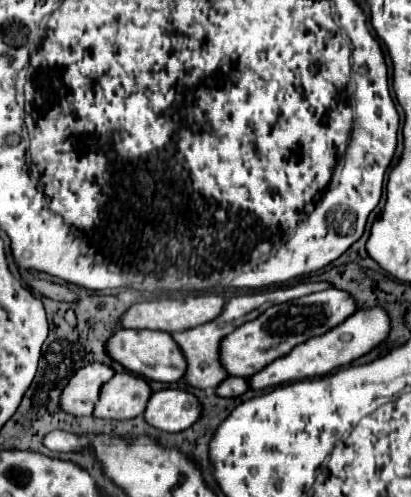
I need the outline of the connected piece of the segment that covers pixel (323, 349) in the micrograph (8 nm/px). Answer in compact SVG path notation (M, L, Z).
M381 306L361 308L357 314L347 318L343 324L339 324L331 332L327 332L323 336L315 336L315 338L295 346L287 356L277 358L273 364L269 364L267 368L263 368L255 376L251 376L249 378L251 388L253 390L261 390L261 388L269 388L269 386L279 386L279 384L285 384L285 382L301 380L301 378L325 376L331 370L335 370L339 366L347 366L353 360L369 354L375 346L379 346L381 342L385 342L389 338L389 332L391 332L391 318L389 318L385 308L381 308Z

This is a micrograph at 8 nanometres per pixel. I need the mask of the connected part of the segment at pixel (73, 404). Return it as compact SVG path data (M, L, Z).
M101 362L87 364L69 380L63 394L59 396L61 408L73 416L93 414L101 386L105 384L105 380L111 380L113 374L115 370L109 364L101 364Z

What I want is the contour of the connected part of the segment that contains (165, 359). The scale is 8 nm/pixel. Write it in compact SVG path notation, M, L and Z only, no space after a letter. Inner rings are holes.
M119 328L107 342L107 354L121 362L127 370L145 376L149 380L161 380L161 382L179 382L185 376L187 360L183 360L181 348L175 344L173 336L169 332L159 330L125 330Z

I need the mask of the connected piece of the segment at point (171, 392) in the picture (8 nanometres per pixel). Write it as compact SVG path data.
M167 388L155 392L147 404L145 420L165 432L181 432L193 426L203 414L203 404L187 390Z

